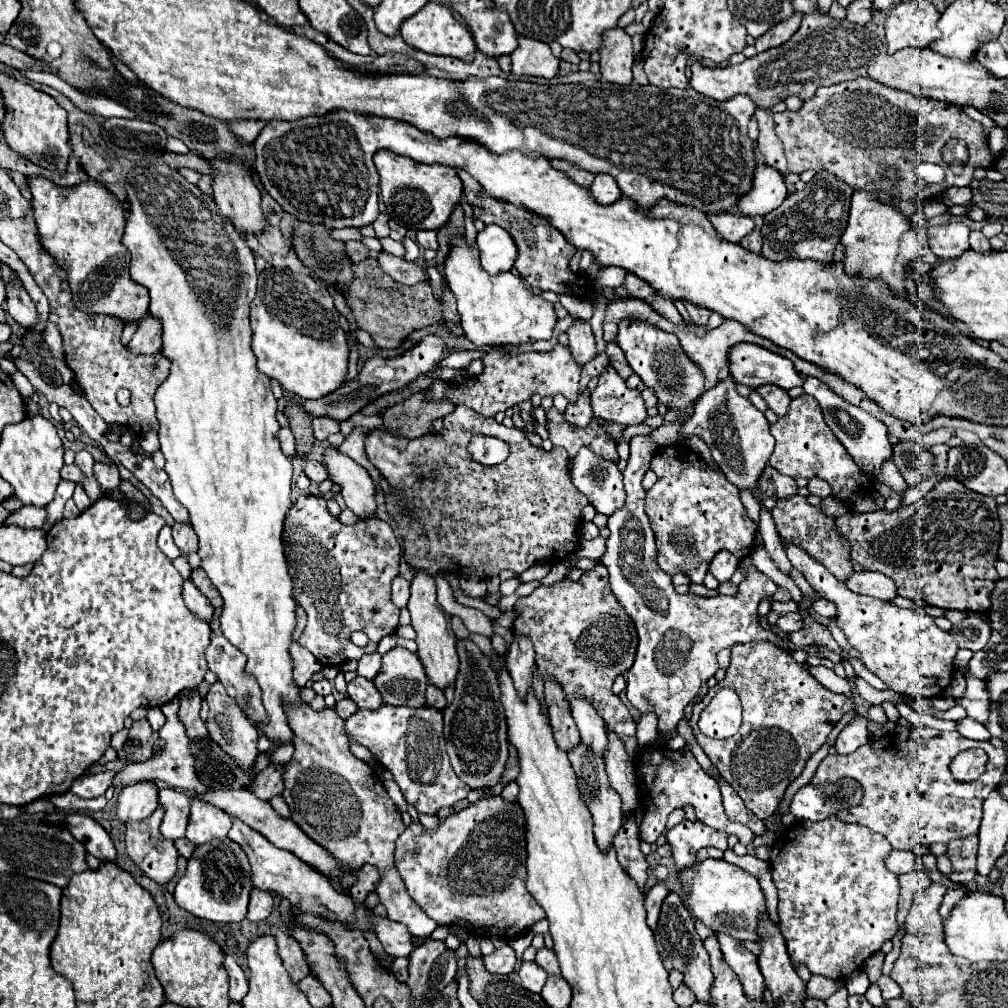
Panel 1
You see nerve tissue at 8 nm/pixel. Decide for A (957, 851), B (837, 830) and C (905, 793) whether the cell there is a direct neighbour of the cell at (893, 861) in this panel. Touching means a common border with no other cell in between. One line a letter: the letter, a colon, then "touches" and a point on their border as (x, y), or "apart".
A: apart
B: touches (887, 867)
C: touches (901, 850)

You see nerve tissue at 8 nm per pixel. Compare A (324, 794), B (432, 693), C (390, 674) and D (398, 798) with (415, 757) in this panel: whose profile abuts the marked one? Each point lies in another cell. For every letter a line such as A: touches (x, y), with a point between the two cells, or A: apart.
A: touches (345, 730)
B: touches (433, 707)
C: touches (403, 705)
D: touches (401, 791)

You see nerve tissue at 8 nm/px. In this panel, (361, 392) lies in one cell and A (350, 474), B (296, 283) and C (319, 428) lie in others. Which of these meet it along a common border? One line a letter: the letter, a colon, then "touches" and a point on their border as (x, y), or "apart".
A: apart
B: touches (324, 395)
C: touches (328, 416)

